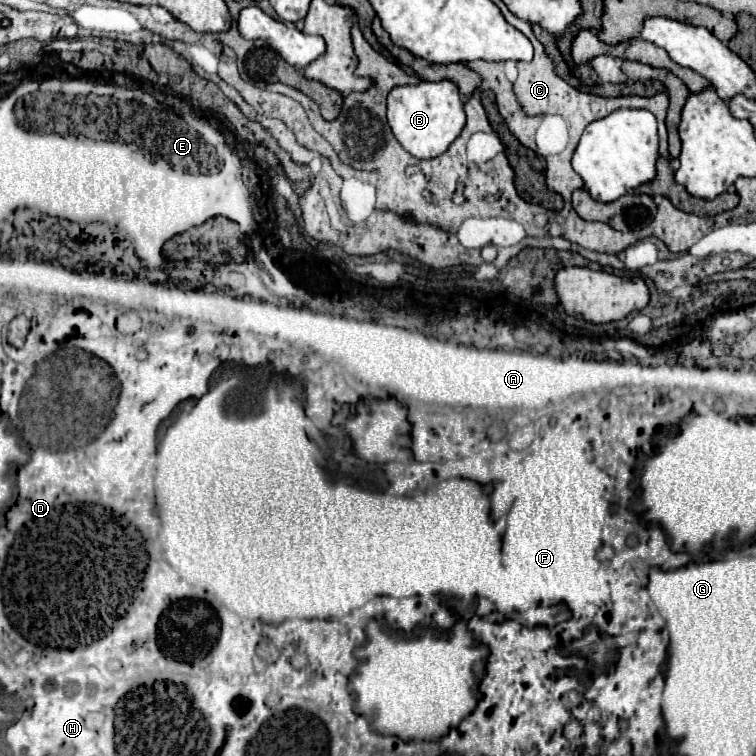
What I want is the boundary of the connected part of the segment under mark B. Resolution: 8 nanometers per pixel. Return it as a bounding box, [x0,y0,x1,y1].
[388,82,466,158]

